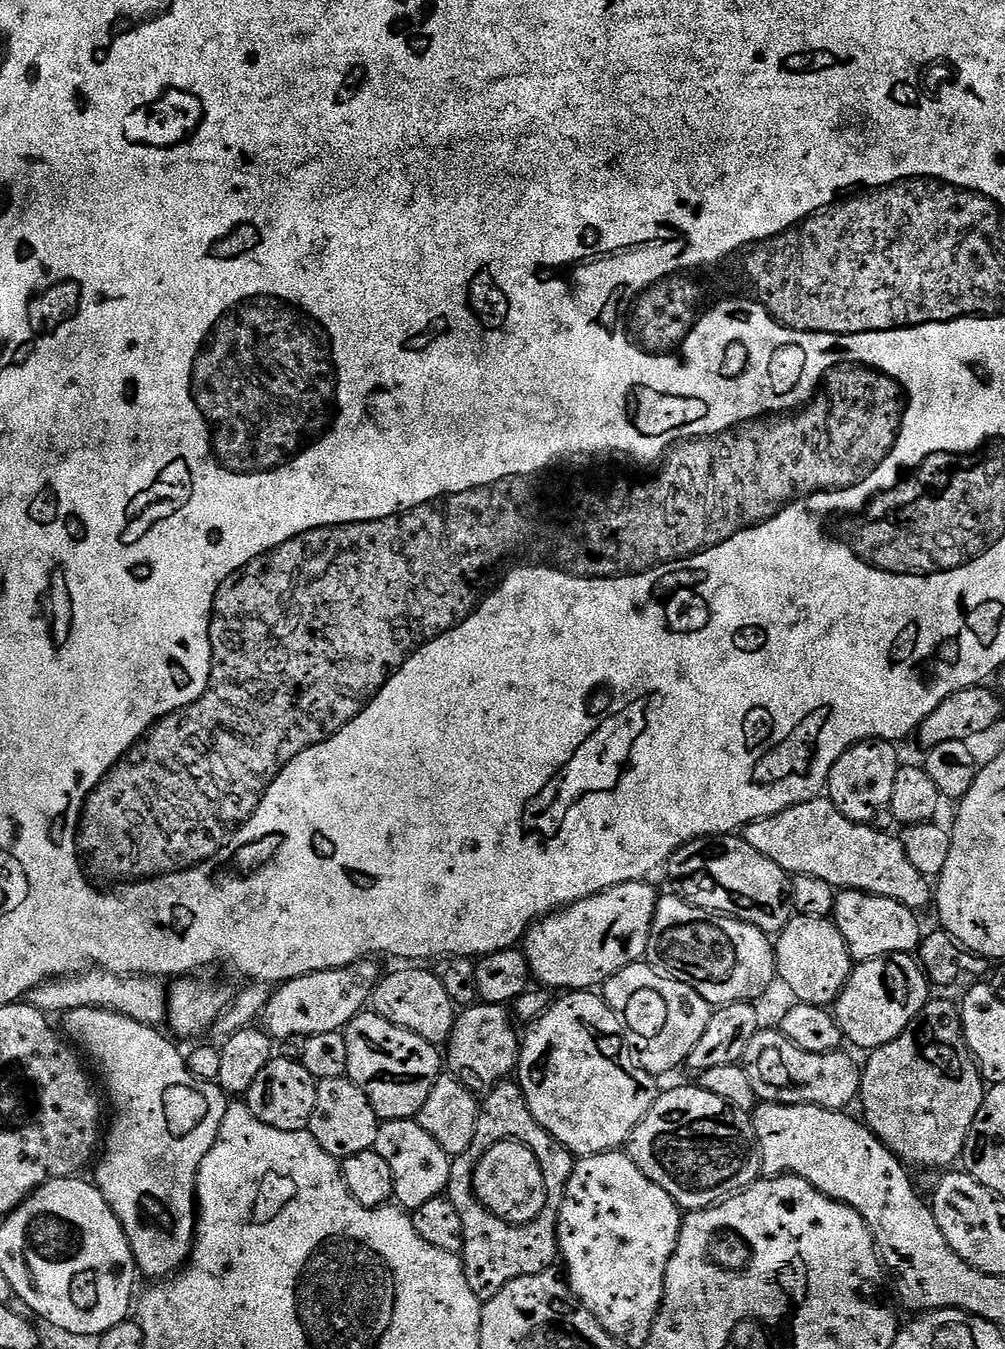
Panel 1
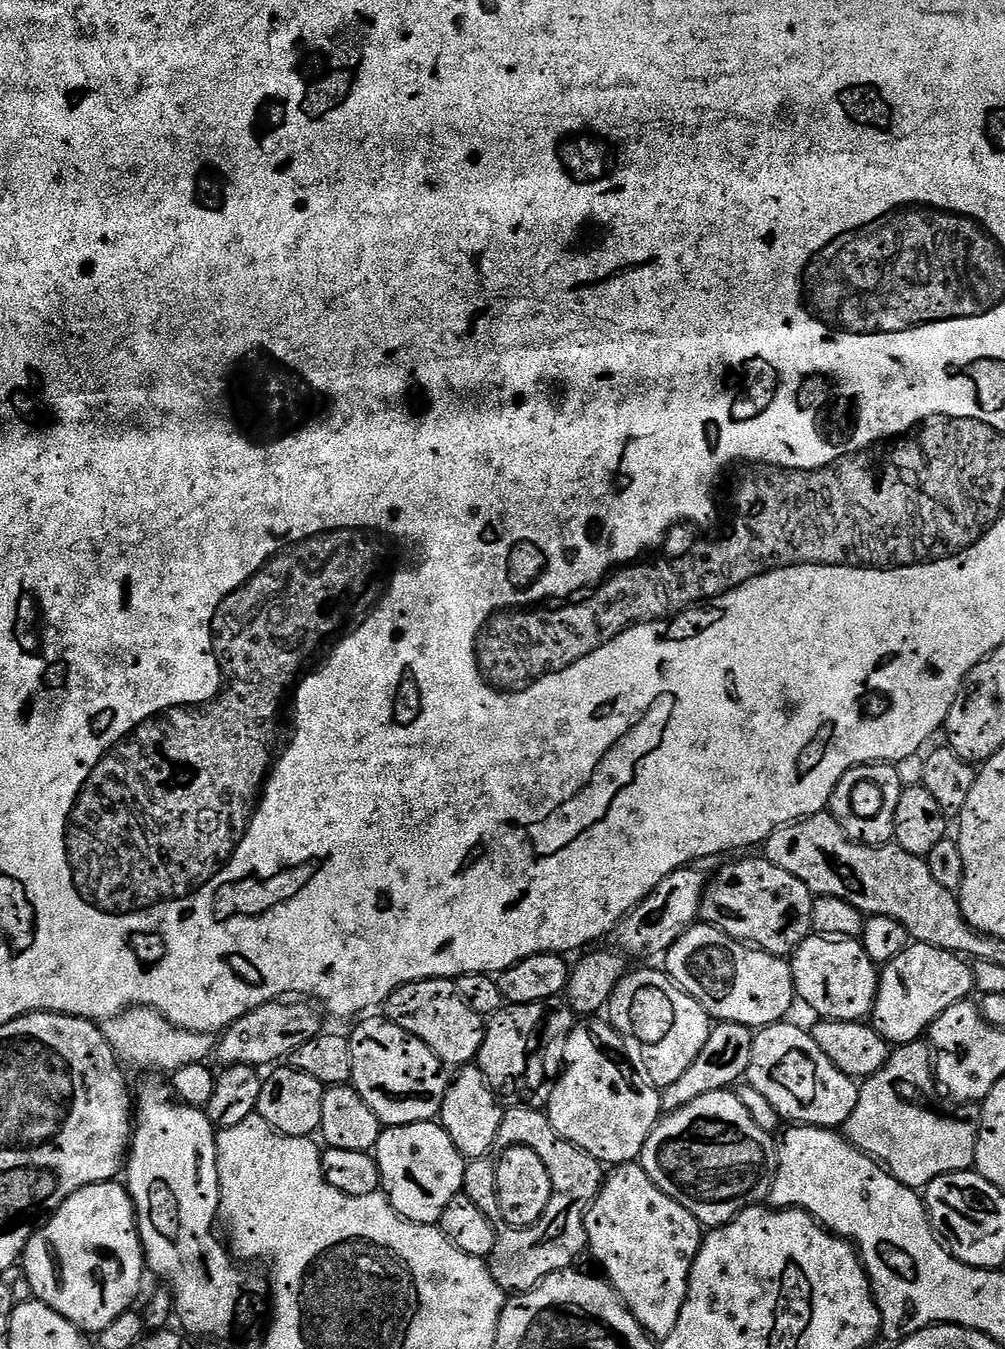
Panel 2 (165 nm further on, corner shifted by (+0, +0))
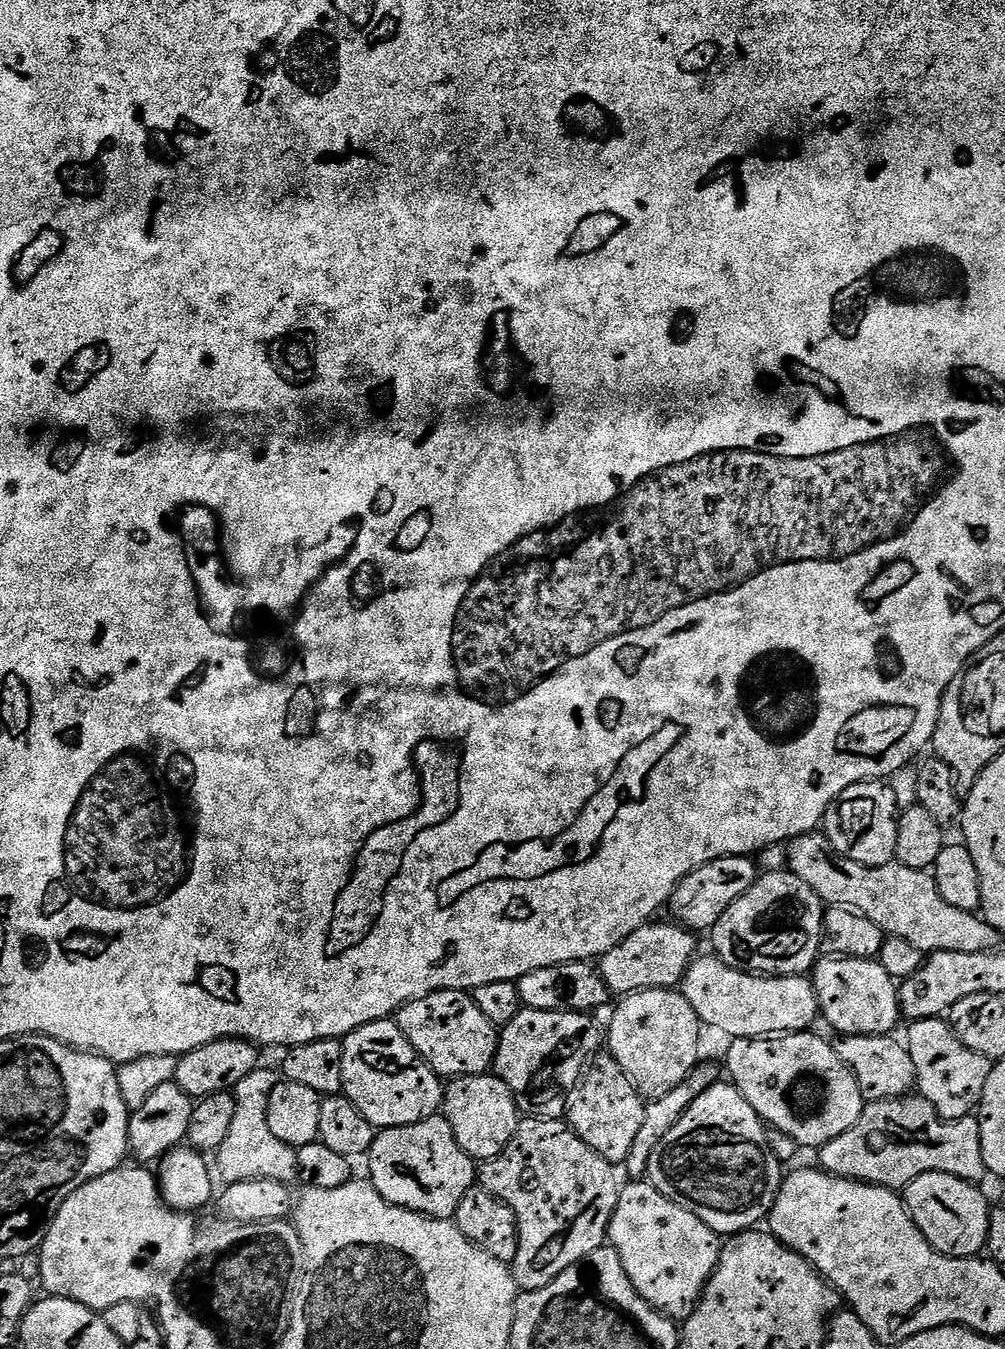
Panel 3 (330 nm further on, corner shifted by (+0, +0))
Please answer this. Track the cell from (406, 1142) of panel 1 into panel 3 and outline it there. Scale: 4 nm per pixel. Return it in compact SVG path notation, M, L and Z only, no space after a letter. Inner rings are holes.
M442 1114L414 1122L410 1126L385 1128L377 1131L371 1152L367 1153L370 1183L390 1202L399 1208L408 1208L411 1212L421 1212L437 1220L452 1220L458 1210L458 1202L470 1191L478 1180L478 1164L462 1150L454 1138L450 1122Z

